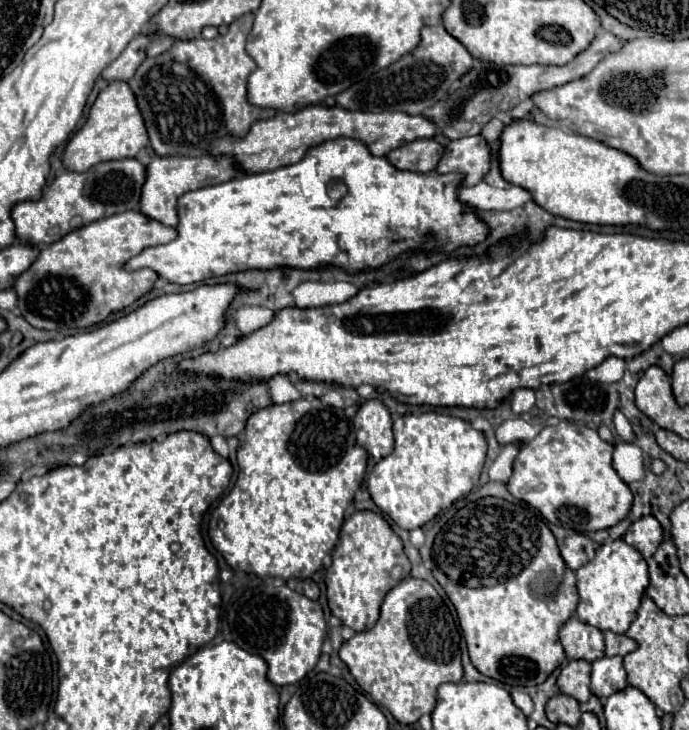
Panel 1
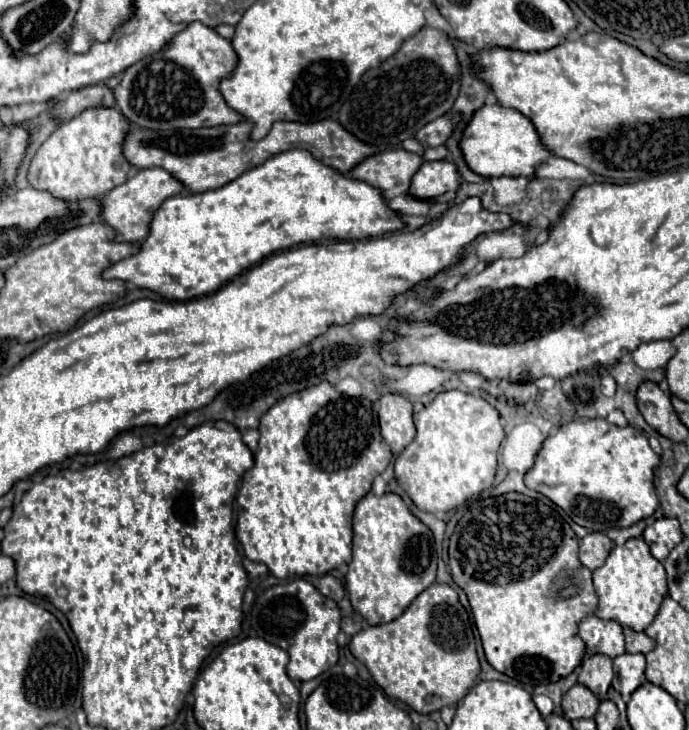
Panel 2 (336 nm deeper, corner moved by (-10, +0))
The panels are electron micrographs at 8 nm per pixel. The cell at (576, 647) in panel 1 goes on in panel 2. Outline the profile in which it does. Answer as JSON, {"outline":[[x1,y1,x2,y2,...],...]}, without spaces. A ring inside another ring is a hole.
{"outline":[[588,615,580,621,580,637,586,643,588,655,604,653,614,659,624,653,624,633,622,625,616,621,604,621,596,615]]}

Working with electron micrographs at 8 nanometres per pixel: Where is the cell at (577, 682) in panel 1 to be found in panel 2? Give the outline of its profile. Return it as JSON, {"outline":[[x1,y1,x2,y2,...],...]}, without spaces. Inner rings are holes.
{"outline":[[592,655,586,657,580,667,582,671,578,675,578,683,586,685,598,699,606,699,606,693,614,677,612,659,608,655]]}

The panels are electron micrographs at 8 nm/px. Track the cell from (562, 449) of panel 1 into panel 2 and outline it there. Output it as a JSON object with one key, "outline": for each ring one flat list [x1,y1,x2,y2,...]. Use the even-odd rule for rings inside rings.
{"outline":[[596,417,588,421,570,421,566,425,560,425,554,435,546,437,534,467,524,475,524,483,526,487,540,491,558,507,562,507,578,525,586,527,588,531,604,533,612,527,630,527,656,511,658,497,654,489,654,469,658,465,660,457,650,447,648,437,642,435,636,427,618,427,602,417]]}

